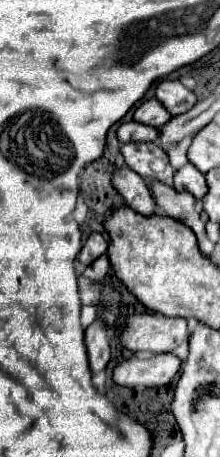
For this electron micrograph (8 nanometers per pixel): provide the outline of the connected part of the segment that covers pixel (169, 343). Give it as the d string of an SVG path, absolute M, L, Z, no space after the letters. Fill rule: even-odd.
M159 313L129 316L121 332L121 344L129 350L173 352L189 340L191 332L183 318L169 318Z

